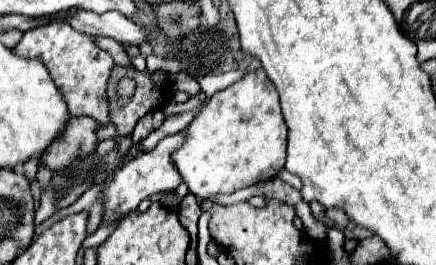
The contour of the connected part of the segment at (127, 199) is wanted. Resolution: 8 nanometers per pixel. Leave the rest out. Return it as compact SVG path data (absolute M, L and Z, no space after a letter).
M174 134L174 136L168 136L164 138L154 150L142 154L142 156L136 156L134 160L130 160L128 164L124 164L112 178L112 182L102 190L102 218L106 222L116 222L118 218L134 212L138 208L138 204L144 200L144 198L150 198L152 194L158 194L158 192L172 192L178 188L178 184L182 182L180 174L176 172L176 168L172 166L172 160L170 160L170 154L176 150L176 146L180 146L182 142L182 134Z

